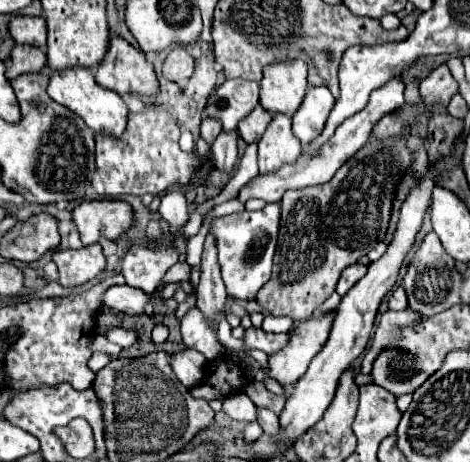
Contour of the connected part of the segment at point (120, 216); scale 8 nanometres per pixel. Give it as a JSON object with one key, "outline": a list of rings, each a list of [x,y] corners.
{"outline":[[[111,199],[83,201],[71,211],[71,215],[83,245],[93,245],[101,237],[115,241],[133,223],[131,205],[125,201],[111,201]]]}

